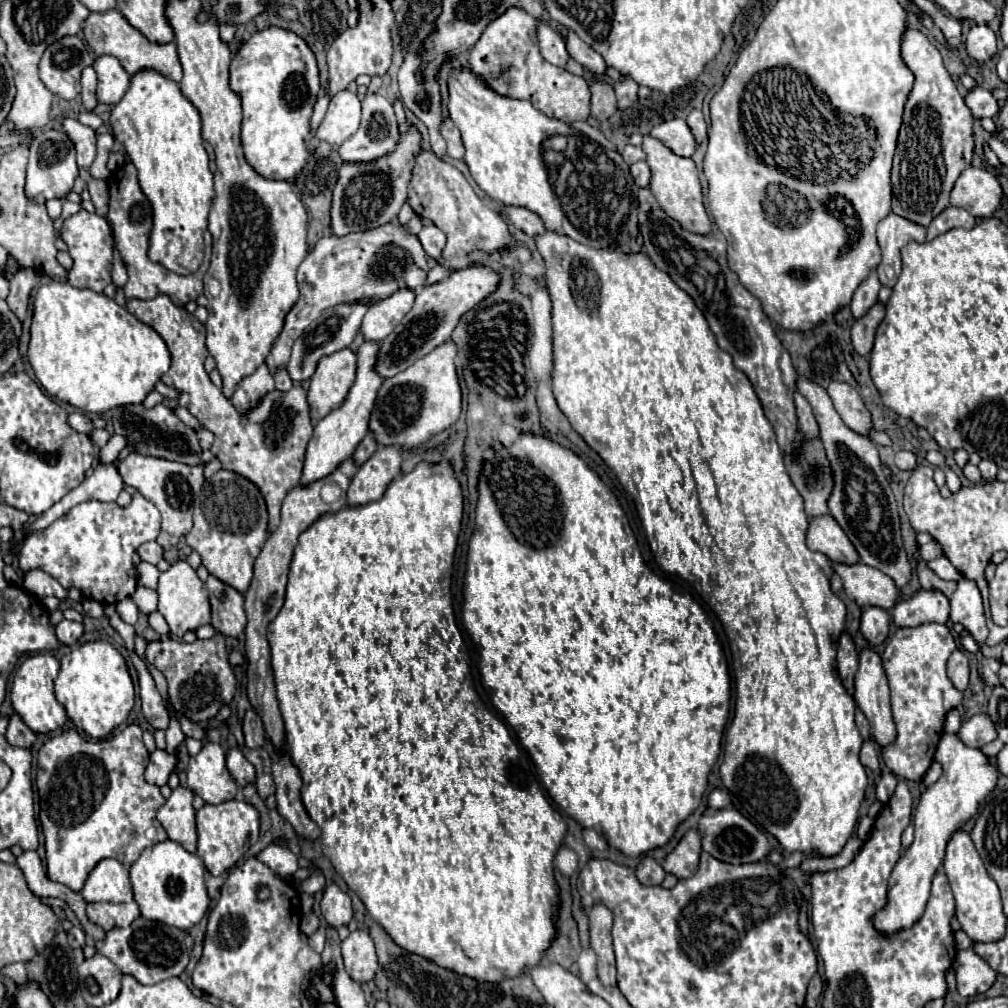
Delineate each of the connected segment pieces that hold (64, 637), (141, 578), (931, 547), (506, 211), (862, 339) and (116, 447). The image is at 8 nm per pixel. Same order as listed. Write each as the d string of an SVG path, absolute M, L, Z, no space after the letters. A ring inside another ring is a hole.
M64 619L64 621L60 621L60 623L56 625L58 641L60 641L62 645L66 645L66 647L76 645L78 639L82 637L82 631L84 631L82 623L76 623L76 621L66 621L66 619Z
M140 561L140 563L136 565L136 571L138 571L138 585L144 585L144 587L150 587L150 589L156 589L158 573L156 573L156 567L154 567L154 565Z
M930 541L930 543L926 543L926 545L922 545L922 547L920 547L920 557L922 557L924 561L938 559L940 555L942 555L942 547L938 547L938 543L936 543L936 541Z
M502 207L500 213L502 213L516 229L524 231L524 233L530 235L530 237L546 231L544 225L542 225L542 221L540 221L540 217L538 217L536 213L532 213L532 211L528 211L528 209L524 209L524 207Z
M878 301L876 305L870 307L870 311L866 315L862 315L860 319L854 321L852 345L860 355L868 355L872 351L874 335L876 335L876 329L878 329L882 319L884 319L884 305Z
M112 435L110 441L100 449L100 457L98 457L98 461L100 461L100 463L116 463L118 453L124 449L124 445L126 445L126 439L124 439L124 437Z

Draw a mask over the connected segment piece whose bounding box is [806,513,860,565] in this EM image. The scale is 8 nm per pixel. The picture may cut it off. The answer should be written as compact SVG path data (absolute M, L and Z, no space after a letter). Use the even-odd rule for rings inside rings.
M828 513L810 519L808 533L806 533L806 545L812 551L824 553L834 563L852 565L860 561L854 545L850 543L842 527L838 527L838 521Z

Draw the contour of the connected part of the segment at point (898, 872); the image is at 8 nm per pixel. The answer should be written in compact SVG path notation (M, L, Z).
M942 735L936 749L936 761L942 763L942 777L922 793L914 813L914 843L894 865L888 879L886 905L872 917L874 929L884 937L910 929L922 917L930 897L930 883L942 865L948 839L978 811L980 801L994 789L998 779L998 769L990 765L988 757L978 749L966 747L956 735Z

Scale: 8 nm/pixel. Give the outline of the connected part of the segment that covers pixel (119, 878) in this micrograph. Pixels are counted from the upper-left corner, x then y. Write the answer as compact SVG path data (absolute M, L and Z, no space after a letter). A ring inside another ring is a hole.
M102 859L88 875L84 889L80 893L88 903L94 901L130 903L132 883L130 883L128 869L116 859Z

